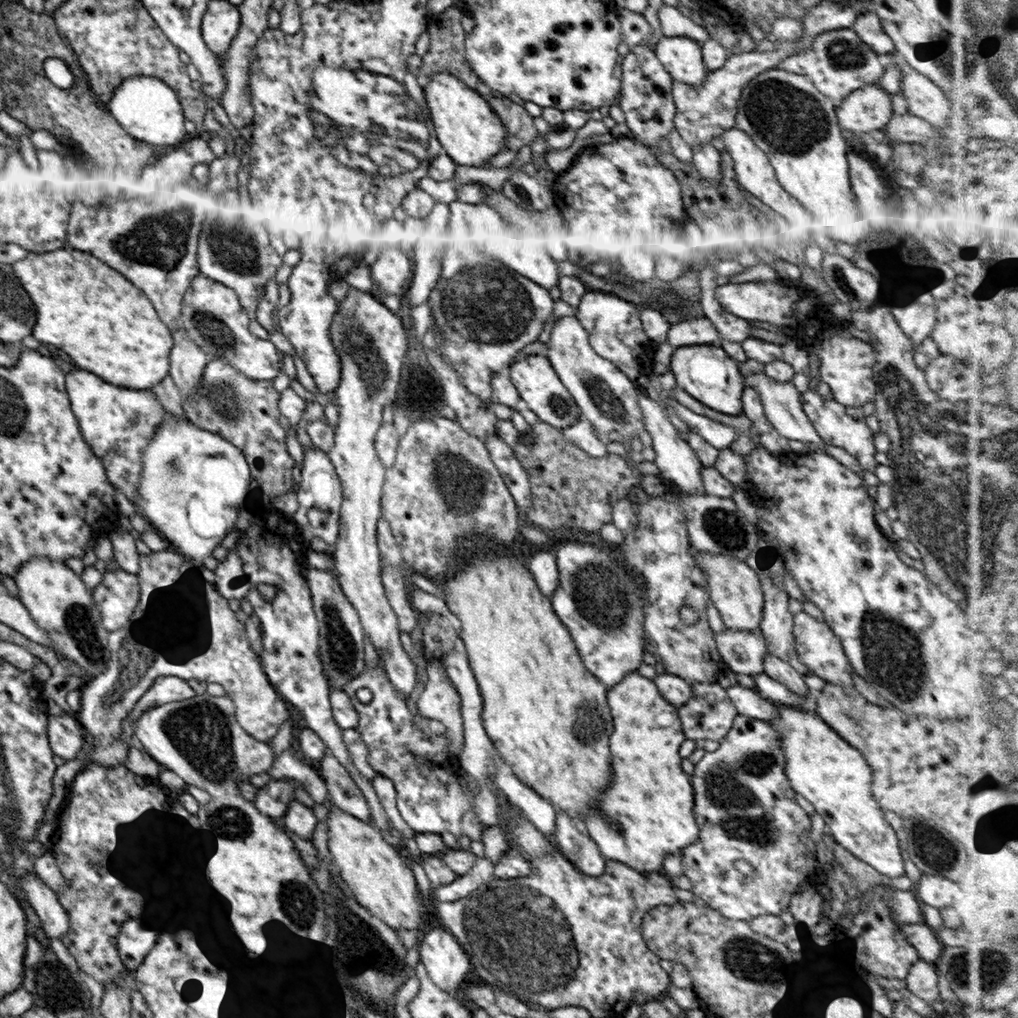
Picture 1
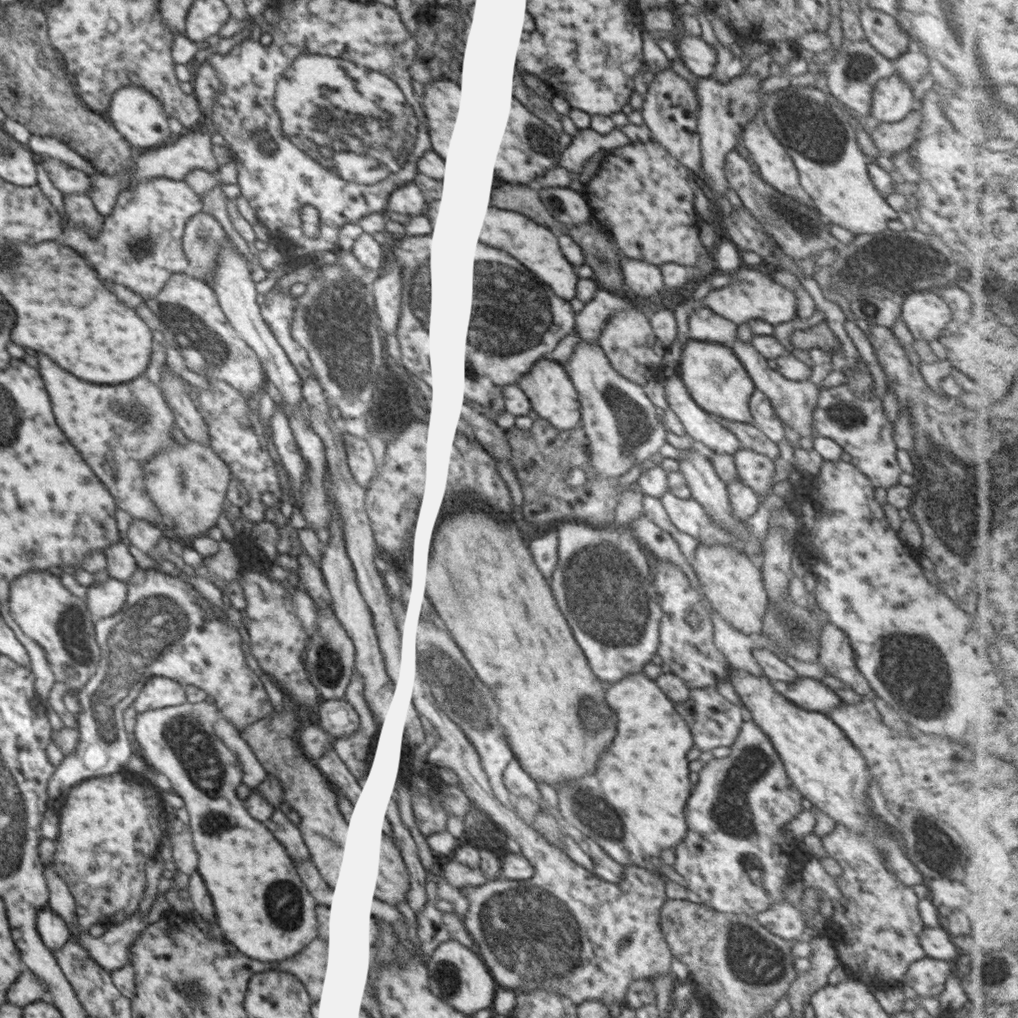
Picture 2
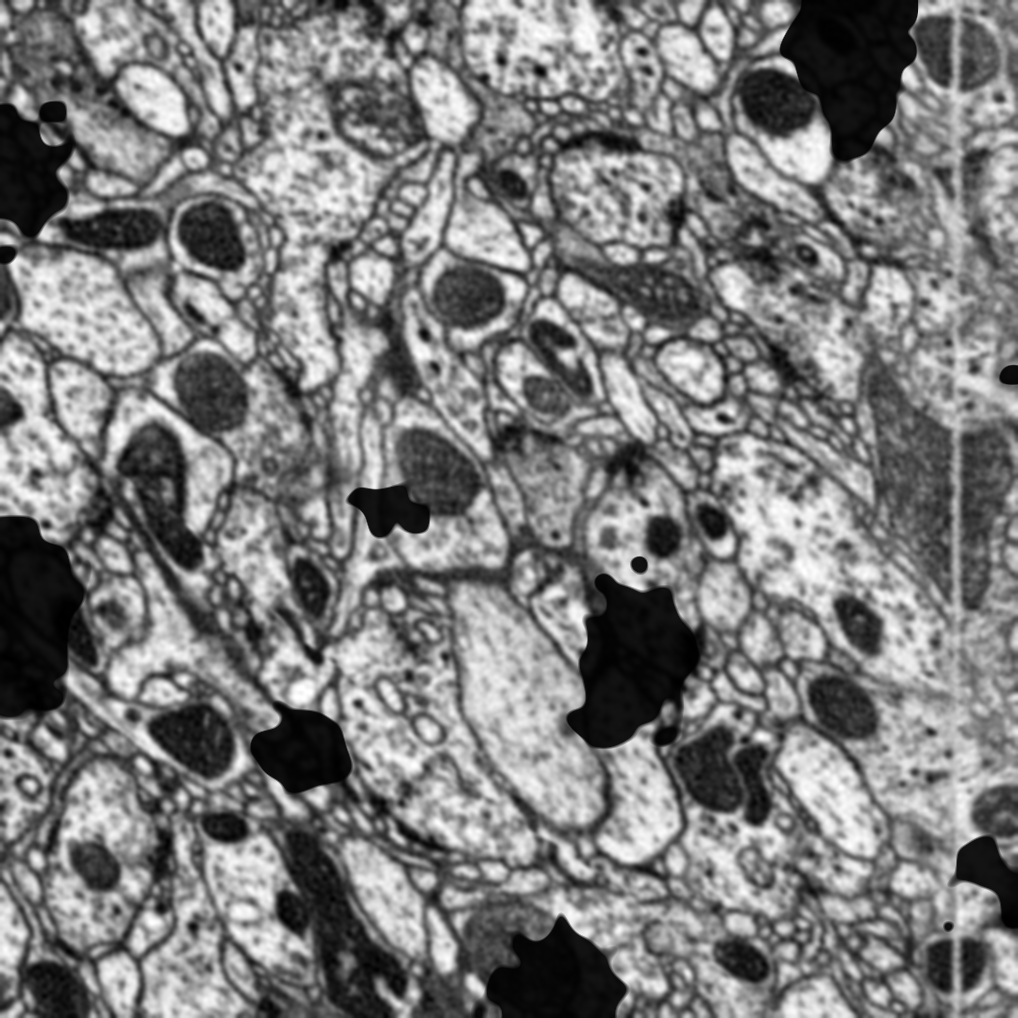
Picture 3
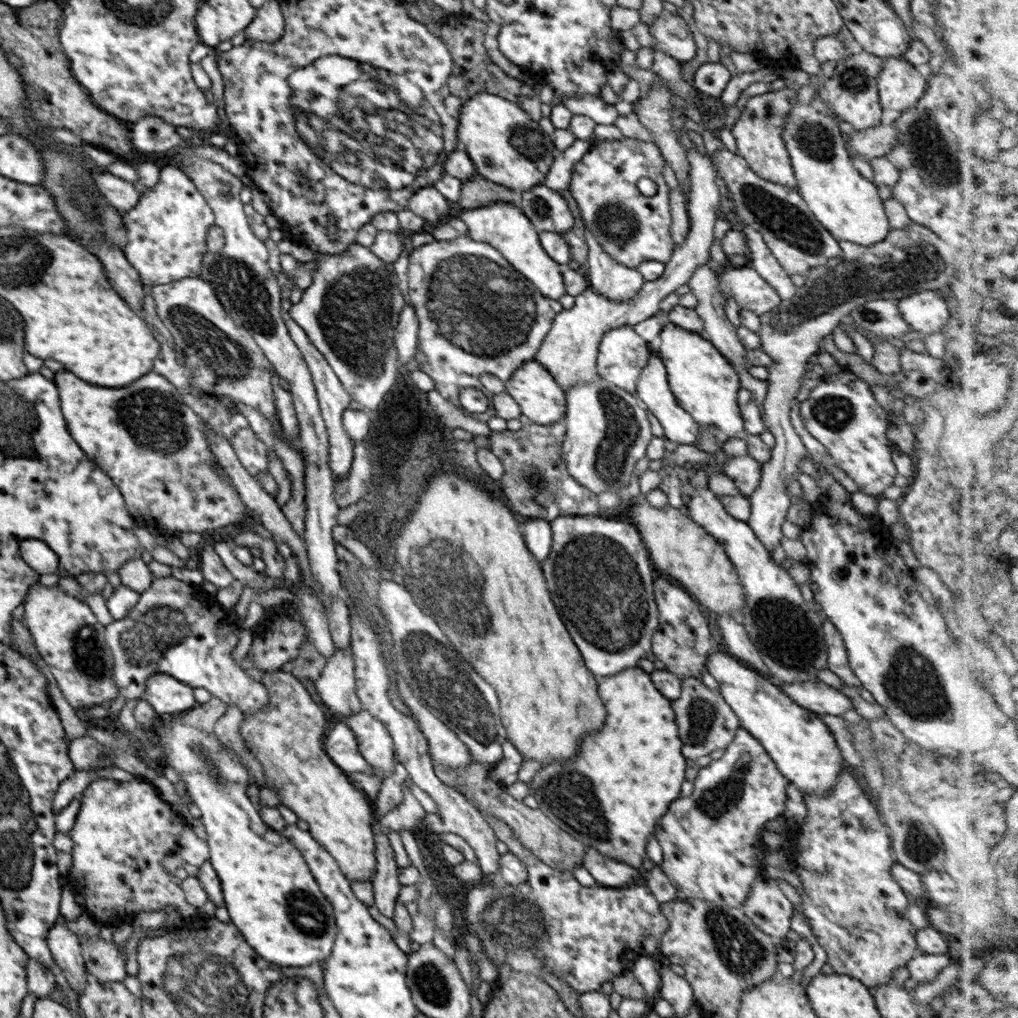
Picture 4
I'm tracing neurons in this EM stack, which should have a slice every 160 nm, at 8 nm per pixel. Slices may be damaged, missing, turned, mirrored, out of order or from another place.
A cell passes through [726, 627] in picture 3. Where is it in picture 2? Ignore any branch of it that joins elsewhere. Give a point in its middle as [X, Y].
[734, 586]

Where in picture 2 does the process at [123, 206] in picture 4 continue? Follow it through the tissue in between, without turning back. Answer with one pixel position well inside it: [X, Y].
[68, 181]

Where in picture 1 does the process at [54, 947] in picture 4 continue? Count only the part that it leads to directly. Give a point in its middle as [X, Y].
[55, 922]

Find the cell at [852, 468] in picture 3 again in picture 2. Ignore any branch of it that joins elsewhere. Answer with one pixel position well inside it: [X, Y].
[794, 402]

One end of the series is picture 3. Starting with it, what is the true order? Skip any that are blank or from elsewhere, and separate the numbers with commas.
3, 1, 2, 4

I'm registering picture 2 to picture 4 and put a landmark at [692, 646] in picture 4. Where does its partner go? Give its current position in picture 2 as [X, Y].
[700, 647]

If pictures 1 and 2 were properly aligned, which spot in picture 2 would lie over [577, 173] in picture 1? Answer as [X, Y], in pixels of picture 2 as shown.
[604, 176]

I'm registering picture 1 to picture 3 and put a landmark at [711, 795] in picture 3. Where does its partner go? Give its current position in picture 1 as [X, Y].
[729, 803]

